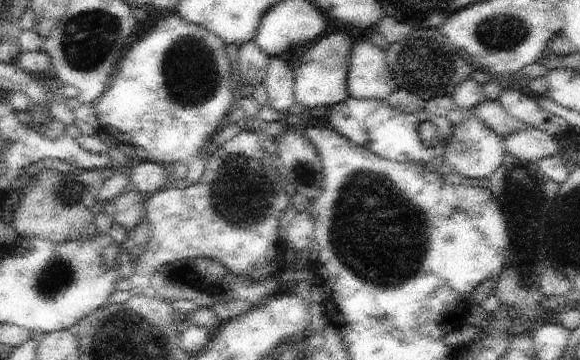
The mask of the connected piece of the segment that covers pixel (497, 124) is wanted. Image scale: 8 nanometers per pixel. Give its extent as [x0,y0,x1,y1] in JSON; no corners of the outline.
[472,98,530,138]

